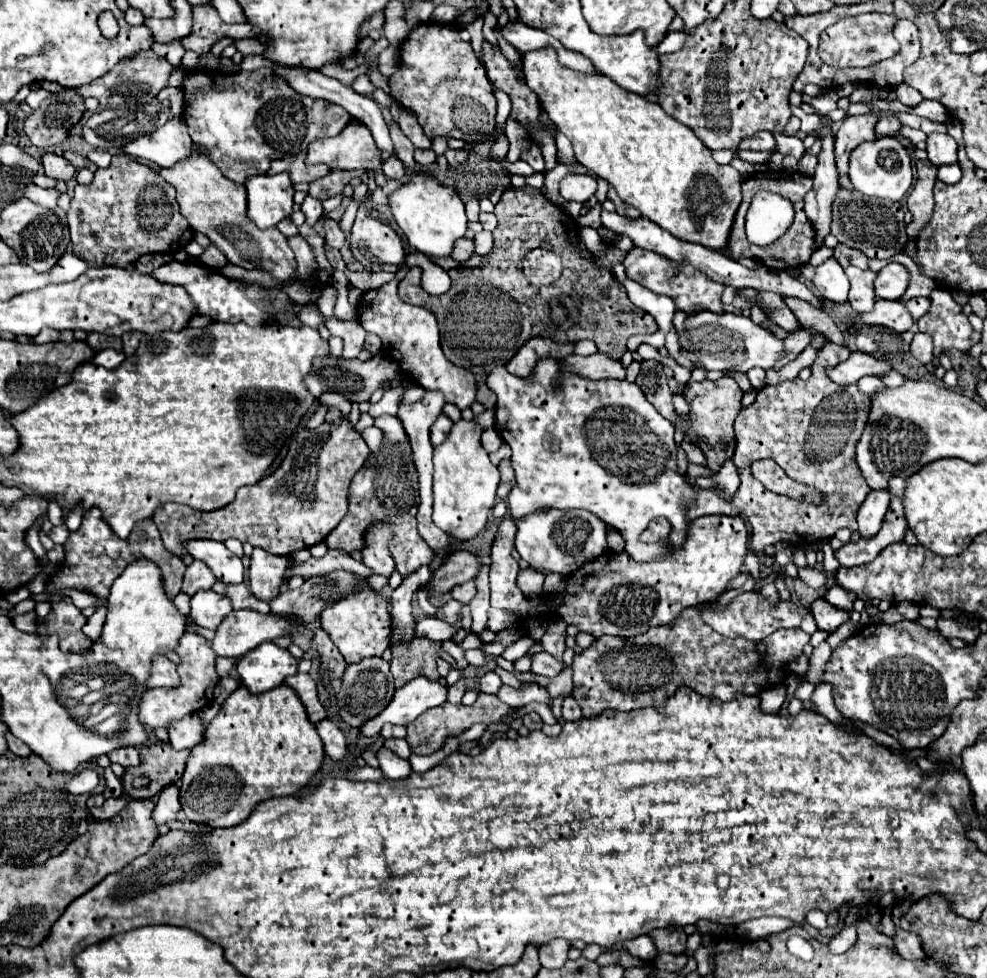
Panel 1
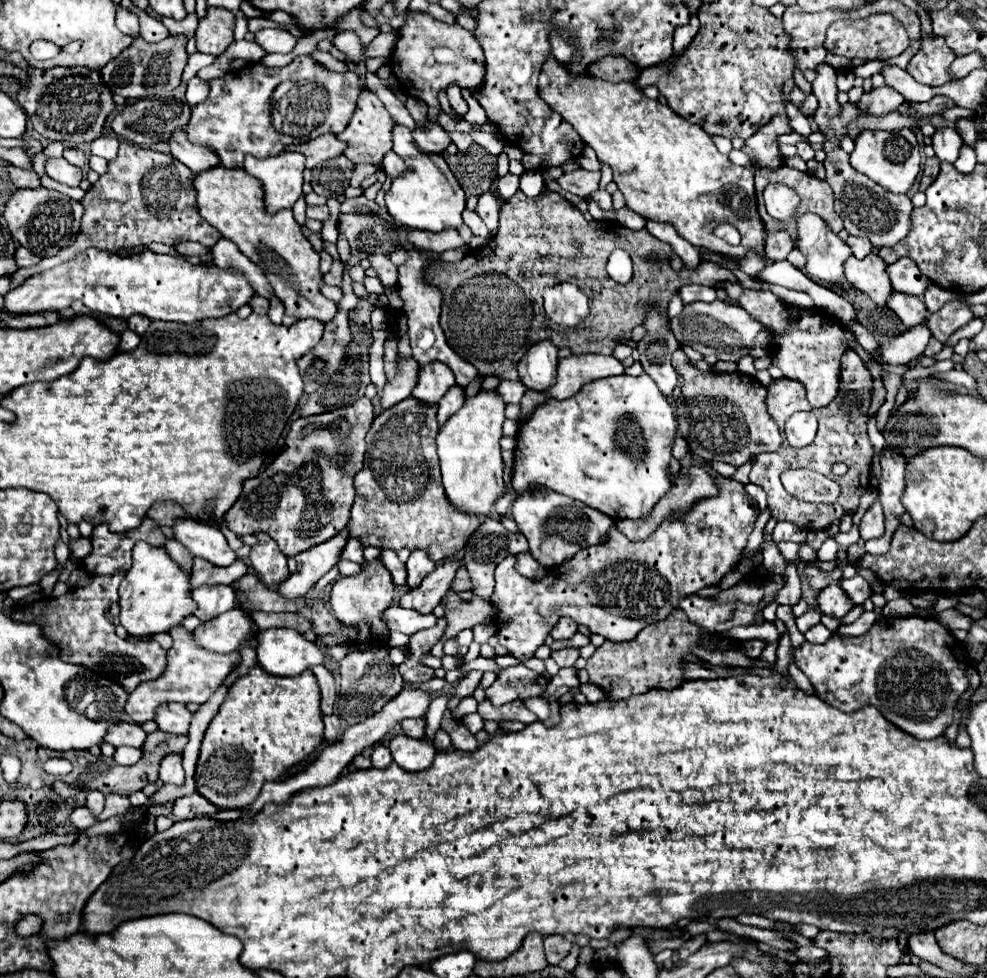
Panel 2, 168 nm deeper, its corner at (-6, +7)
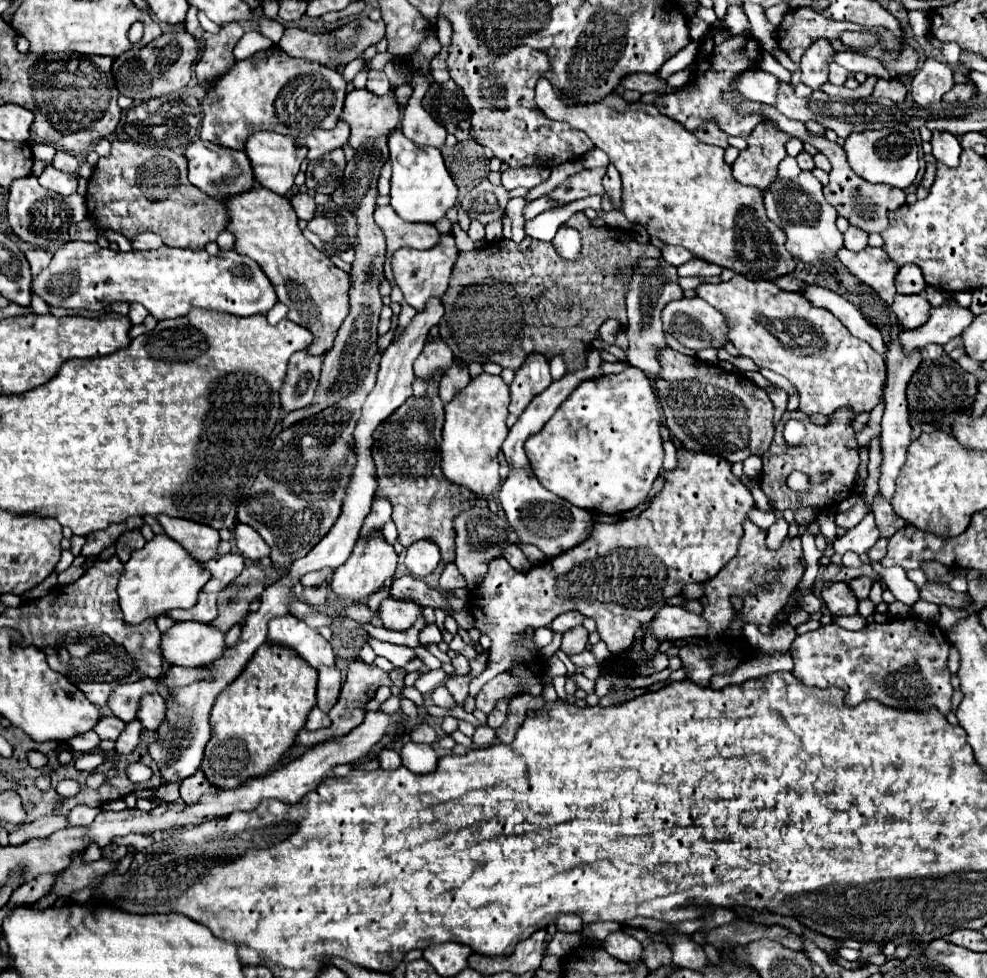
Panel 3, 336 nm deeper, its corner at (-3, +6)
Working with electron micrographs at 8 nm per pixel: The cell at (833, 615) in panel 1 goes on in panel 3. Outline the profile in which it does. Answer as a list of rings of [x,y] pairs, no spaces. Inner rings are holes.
[[[846,583],[826,585],[820,597],[832,615],[854,615],[858,609],[858,599],[852,595]]]

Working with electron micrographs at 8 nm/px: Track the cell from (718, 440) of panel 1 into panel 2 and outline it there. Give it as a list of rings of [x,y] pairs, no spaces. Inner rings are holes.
[[[683,350],[673,352],[673,368],[683,376],[681,394],[675,402],[677,422],[689,450],[703,460],[723,460],[741,466],[749,456],[775,452],[781,446],[777,424],[767,412],[767,388],[753,376],[729,376],[723,372],[701,372]]]

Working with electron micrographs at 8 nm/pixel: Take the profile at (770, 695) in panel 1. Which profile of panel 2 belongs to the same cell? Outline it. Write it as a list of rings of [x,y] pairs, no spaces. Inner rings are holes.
[[[905,616],[879,618],[865,636],[851,638],[845,634],[831,634],[825,644],[803,642],[795,648],[795,662],[809,676],[817,696],[841,712],[855,712],[863,706],[875,706],[887,720],[919,740],[933,740],[941,736],[953,720],[953,710],[959,696],[969,688],[965,676],[967,660],[961,644],[935,618]]]

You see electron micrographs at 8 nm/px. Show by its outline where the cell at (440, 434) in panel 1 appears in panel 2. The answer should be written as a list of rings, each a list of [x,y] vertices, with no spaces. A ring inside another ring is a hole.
[[[453,384],[453,386],[447,390],[447,396],[443,396],[443,400],[439,402],[439,414],[437,414],[439,424],[445,424],[447,418],[449,418],[451,414],[455,414],[455,412],[463,406],[463,402],[465,402],[465,390],[459,388],[457,384]]]

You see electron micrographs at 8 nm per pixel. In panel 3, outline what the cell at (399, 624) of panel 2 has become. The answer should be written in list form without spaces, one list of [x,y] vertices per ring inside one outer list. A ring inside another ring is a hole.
[[[348,605],[344,609],[344,615],[358,621],[358,623],[370,623],[374,617],[374,611],[370,611],[368,605]]]

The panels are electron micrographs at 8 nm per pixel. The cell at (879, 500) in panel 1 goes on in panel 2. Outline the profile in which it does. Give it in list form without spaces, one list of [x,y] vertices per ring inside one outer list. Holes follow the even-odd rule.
[[[875,502],[863,516],[861,524],[859,524],[859,534],[861,540],[871,540],[871,538],[879,538],[885,532],[885,518],[883,518],[883,508],[879,502]]]

